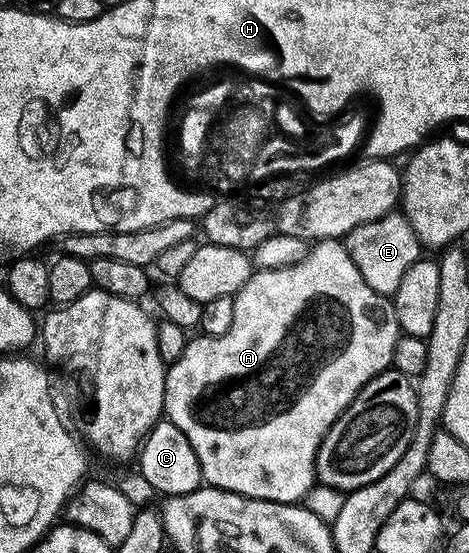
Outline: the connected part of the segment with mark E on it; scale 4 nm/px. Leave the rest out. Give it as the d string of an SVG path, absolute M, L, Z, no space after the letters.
M389 213L358 225L347 235L346 246L370 289L389 297L395 296L398 285L402 285L402 277L406 277L406 269L410 269L422 255L420 239L403 213Z

